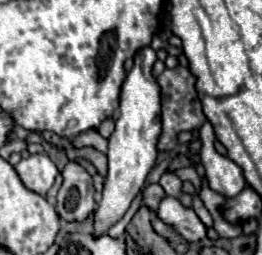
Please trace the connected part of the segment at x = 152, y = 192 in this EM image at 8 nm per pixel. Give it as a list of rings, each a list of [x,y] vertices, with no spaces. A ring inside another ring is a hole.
[[[152,184],[152,186],[148,186],[146,190],[144,190],[144,200],[142,200],[142,204],[146,204],[146,206],[150,206],[152,208],[152,212],[158,208],[158,202],[164,198],[164,190],[162,190],[162,186],[160,184]]]

